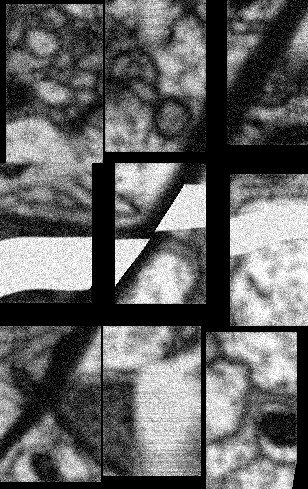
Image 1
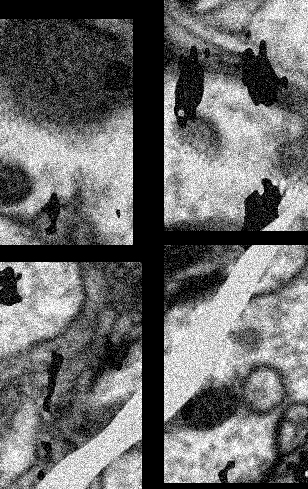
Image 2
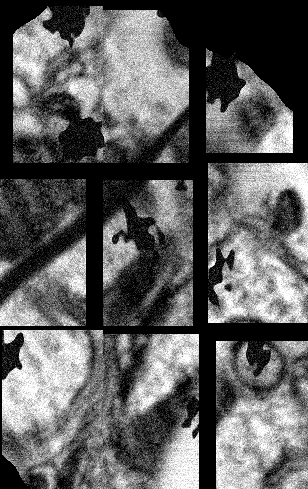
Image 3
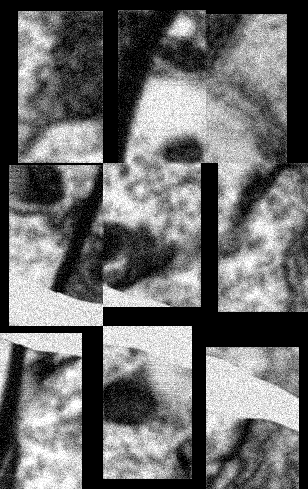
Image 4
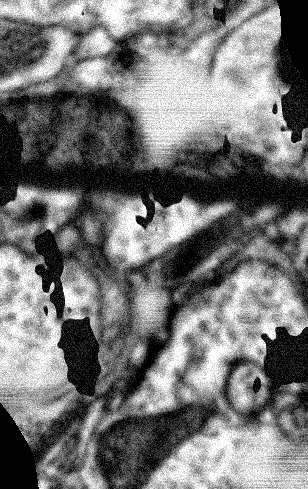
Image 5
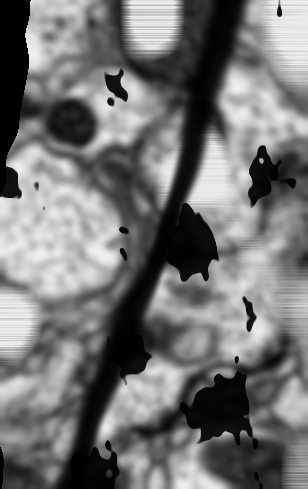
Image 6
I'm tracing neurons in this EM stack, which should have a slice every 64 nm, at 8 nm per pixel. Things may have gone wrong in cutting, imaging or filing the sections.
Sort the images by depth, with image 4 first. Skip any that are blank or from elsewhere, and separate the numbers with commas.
4, 6, 2, 3, 5, 1

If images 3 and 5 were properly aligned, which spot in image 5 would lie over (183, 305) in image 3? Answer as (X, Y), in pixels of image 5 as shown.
(221, 303)

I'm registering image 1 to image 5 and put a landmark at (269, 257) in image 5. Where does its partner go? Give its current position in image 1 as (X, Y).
(78, 191)

